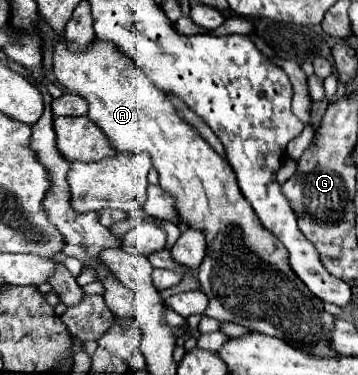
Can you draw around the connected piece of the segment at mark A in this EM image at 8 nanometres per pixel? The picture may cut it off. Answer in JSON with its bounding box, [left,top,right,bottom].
[53,38,339,358]

